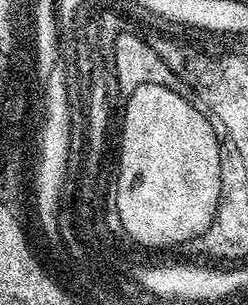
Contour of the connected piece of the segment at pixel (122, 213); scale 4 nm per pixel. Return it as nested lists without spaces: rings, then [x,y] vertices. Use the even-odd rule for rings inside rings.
[[[144,85],[128,94],[125,105],[125,122],[121,125],[121,170],[117,173],[117,217],[125,228],[125,233],[141,245],[181,245],[190,243],[203,235],[216,215],[217,201],[220,198],[220,147],[218,137],[209,125],[201,109],[190,98],[180,97],[175,91],[158,85]]]

